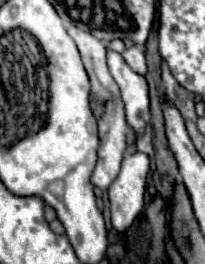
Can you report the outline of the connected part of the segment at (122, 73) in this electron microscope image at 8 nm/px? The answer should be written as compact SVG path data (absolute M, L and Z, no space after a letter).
M108 49L108 67L122 91L122 101L126 105L128 125L136 133L142 133L146 127L146 117L150 117L146 79L142 75L134 73L120 53L110 51L110 49Z

